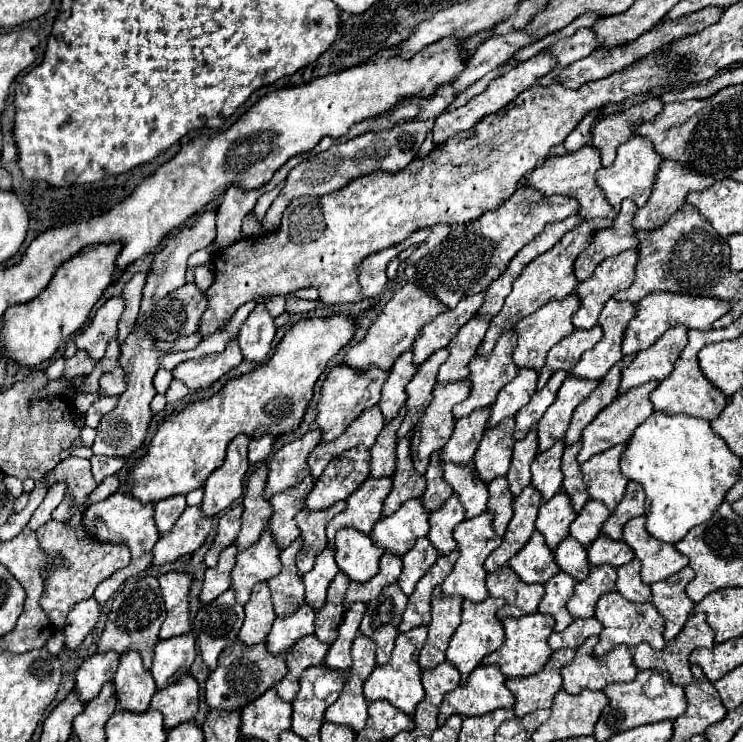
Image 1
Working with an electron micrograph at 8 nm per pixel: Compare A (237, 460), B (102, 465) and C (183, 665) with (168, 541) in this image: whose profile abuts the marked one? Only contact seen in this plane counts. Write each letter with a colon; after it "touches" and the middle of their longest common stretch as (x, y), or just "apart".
A: touches (202, 513)
B: apart
C: apart

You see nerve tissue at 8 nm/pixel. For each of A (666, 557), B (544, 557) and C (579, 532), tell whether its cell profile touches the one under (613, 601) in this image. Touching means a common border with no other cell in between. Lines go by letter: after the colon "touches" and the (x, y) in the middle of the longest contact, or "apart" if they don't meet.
A: apart
B: apart
C: apart

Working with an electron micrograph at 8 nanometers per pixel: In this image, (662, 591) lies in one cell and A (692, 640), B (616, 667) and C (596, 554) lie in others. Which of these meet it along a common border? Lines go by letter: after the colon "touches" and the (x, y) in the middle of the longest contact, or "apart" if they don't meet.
A: touches (680, 630)
B: apart
C: apart

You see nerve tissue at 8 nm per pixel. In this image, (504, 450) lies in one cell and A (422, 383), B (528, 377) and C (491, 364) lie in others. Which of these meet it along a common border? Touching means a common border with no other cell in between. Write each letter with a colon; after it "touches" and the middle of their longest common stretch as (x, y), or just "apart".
A: apart
B: touches (500, 421)
C: apart

